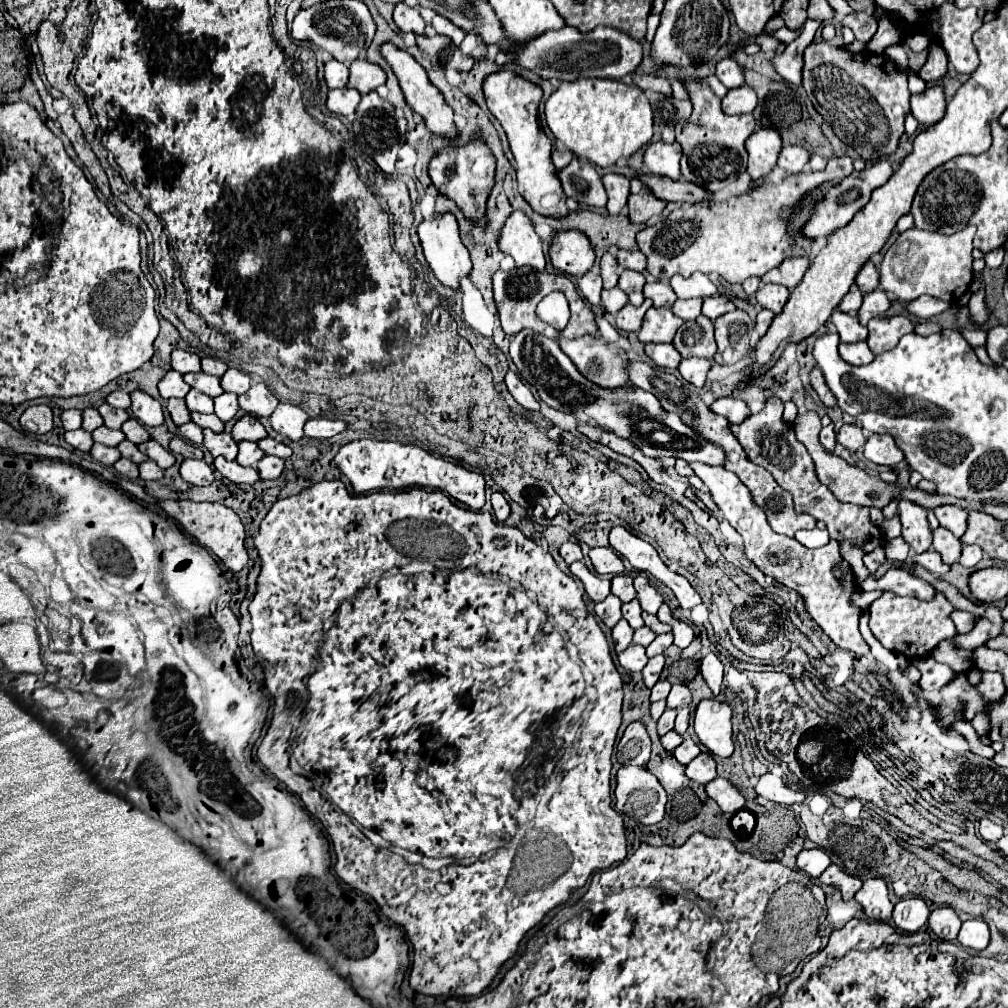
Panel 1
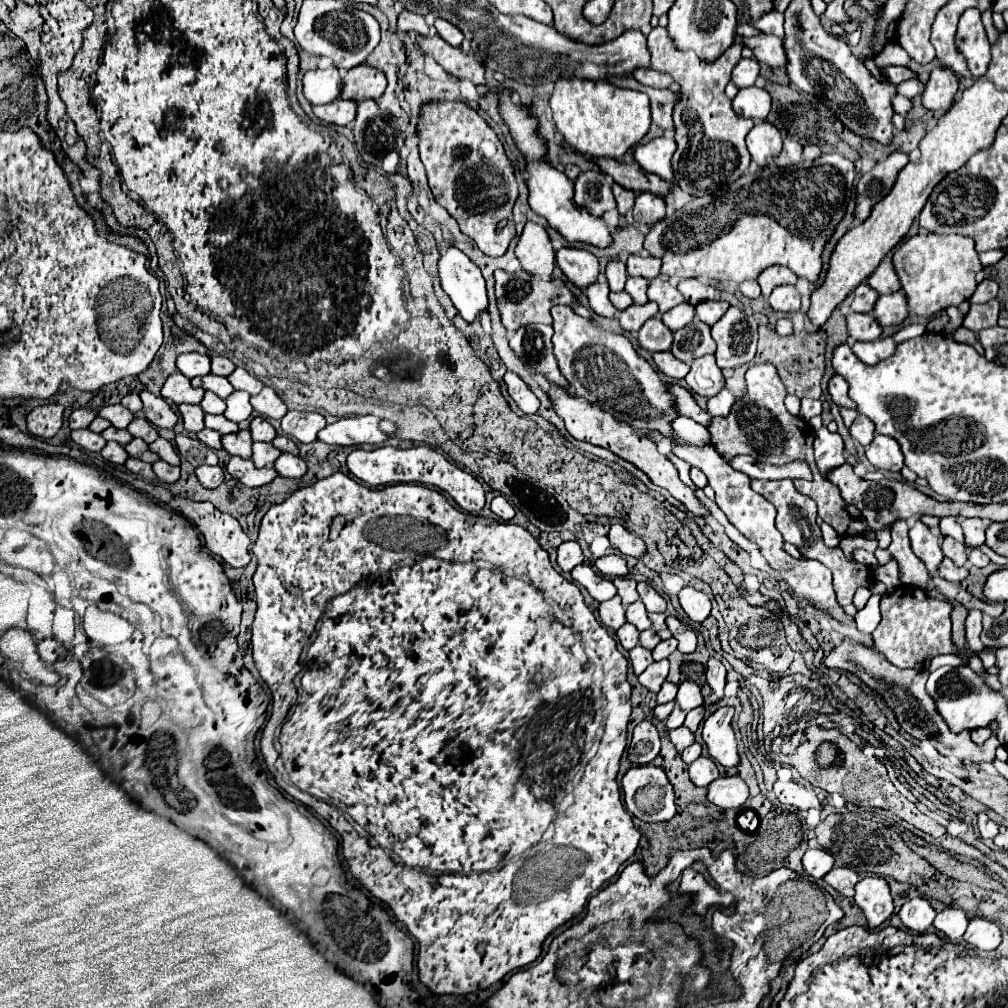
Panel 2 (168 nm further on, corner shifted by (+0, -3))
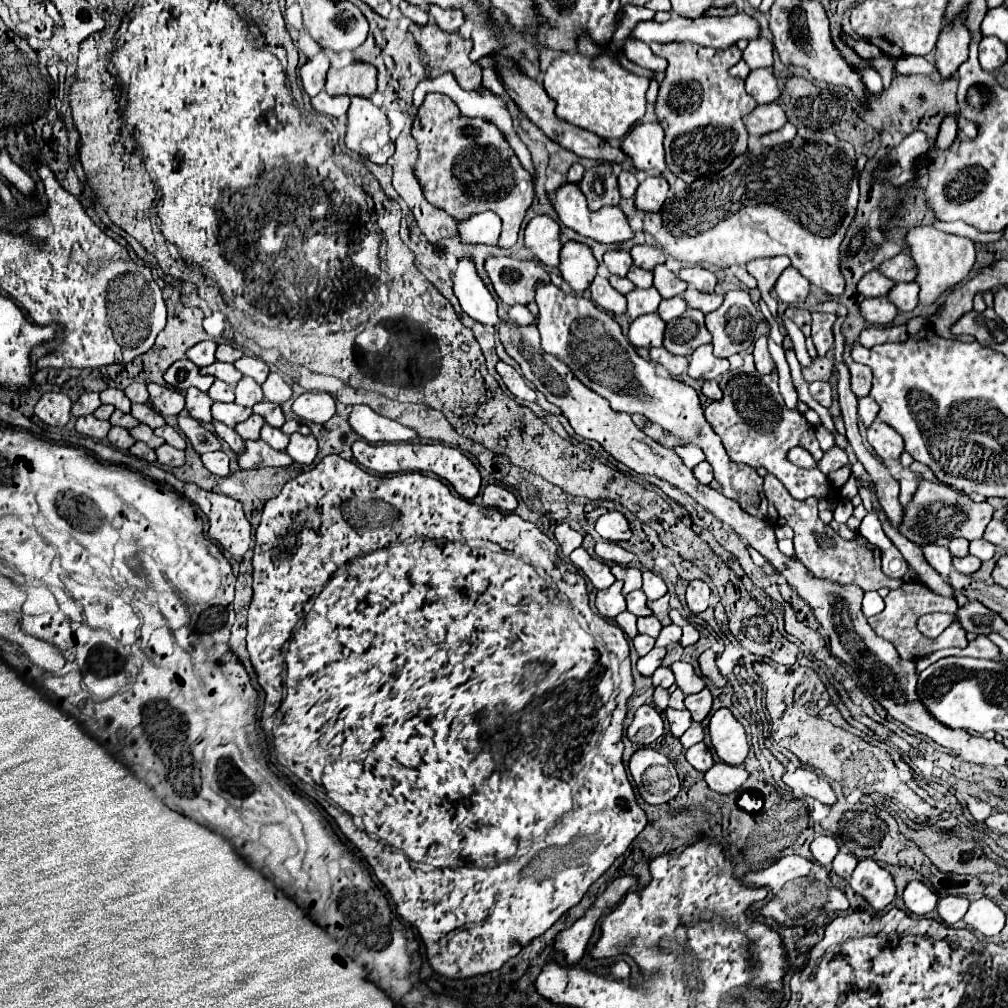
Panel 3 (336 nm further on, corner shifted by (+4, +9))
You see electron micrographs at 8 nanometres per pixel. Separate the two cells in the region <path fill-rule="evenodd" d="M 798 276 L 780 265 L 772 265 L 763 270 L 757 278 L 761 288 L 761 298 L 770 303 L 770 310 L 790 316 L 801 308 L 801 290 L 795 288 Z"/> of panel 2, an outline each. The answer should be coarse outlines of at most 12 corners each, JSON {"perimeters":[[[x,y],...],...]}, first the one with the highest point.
{"perimeters":[[[769,266],[757,278],[762,300],[774,288],[794,285],[798,276],[789,268]],[[774,288],[765,300],[770,310],[790,316],[801,308],[801,290]]]}

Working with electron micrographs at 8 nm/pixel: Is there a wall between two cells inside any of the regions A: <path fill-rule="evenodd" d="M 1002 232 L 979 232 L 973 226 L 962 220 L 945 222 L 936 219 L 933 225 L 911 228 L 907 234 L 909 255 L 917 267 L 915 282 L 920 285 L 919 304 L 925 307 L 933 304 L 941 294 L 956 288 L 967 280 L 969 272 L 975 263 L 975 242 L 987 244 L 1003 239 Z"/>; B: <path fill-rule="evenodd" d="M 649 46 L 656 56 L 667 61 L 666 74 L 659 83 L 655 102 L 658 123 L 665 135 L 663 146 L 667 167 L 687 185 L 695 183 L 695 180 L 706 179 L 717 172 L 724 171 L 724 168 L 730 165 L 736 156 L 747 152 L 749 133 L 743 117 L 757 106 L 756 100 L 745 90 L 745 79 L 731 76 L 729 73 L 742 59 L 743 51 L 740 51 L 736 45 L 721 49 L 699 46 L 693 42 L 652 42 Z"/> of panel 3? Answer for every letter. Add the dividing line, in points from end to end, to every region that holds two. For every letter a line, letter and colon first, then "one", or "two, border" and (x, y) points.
A: two, border (932, 225), (942, 231), (969, 237), (974, 242)
B: one

